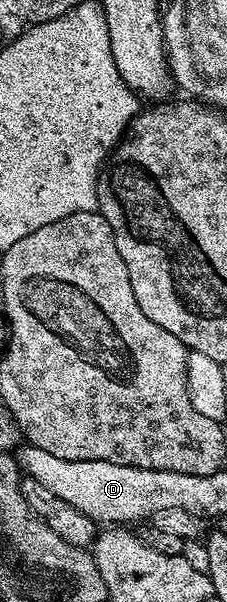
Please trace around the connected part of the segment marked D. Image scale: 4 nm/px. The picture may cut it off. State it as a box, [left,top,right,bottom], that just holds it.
[17,444,199,526]

